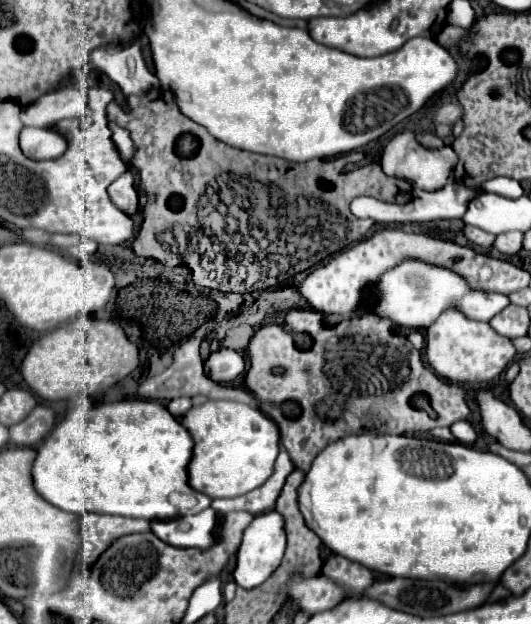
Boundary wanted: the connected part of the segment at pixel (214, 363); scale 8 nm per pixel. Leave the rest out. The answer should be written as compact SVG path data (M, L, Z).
M220 348L218 352L210 354L204 368L214 382L234 382L244 372L246 362L240 352L230 348Z

